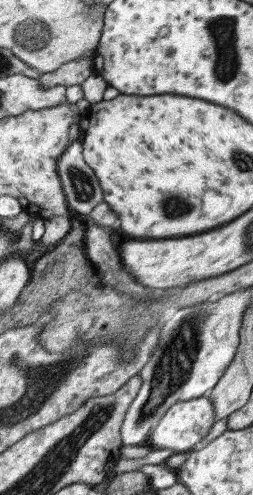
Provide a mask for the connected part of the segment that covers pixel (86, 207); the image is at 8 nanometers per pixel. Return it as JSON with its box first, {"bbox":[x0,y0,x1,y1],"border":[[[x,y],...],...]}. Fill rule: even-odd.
{"bbox":[57,139,102,220],"border":[[[81,139],[69,143],[60,155],[57,171],[70,211],[88,220],[94,206],[102,202],[102,190],[84,160]]]}

